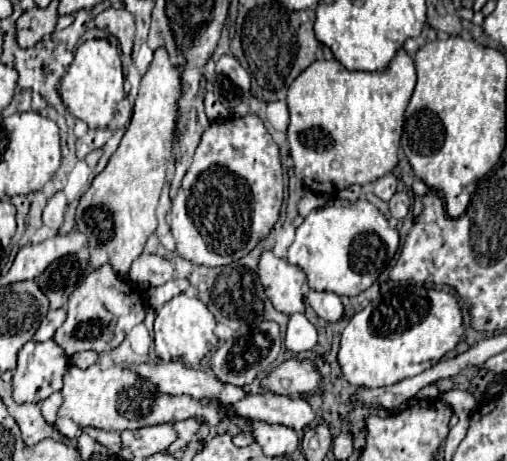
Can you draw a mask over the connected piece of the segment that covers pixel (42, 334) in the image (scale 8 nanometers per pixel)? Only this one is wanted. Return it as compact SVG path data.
M67 308L51 310L51 312L45 316L45 320L41 322L41 326L39 326L39 330L35 332L33 340L35 340L35 342L43 342L43 340L53 338L55 330L65 322L65 316L67 316Z

